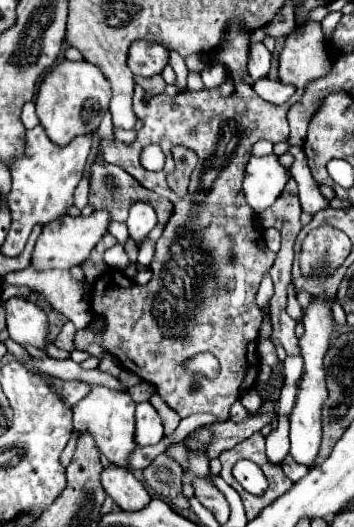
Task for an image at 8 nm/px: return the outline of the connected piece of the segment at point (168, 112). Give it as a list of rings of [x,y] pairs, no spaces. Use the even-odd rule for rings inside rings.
[[[306,23],[304,27],[298,29],[298,33],[294,31],[289,34],[279,55],[279,81],[296,85],[296,93],[290,97],[290,101],[282,105],[272,105],[268,101],[262,101],[254,93],[254,89],[242,79],[242,71],[246,69],[246,39],[250,39],[248,33],[240,31],[236,25],[230,25],[220,49],[210,53],[212,59],[222,61],[228,69],[228,77],[224,85],[218,89],[184,91],[172,99],[166,95],[156,95],[146,103],[144,89],[136,85],[134,113],[138,119],[144,121],[144,127],[138,131],[132,143],[122,143],[114,139],[114,141],[100,141],[100,147],[98,147],[100,157],[106,163],[114,163],[122,167],[134,179],[138,179],[142,187],[152,189],[154,193],[170,199],[174,203],[174,215],[170,217],[162,237],[156,243],[156,255],[152,261],[152,281],[148,285],[141,286],[134,283],[117,269],[108,271],[106,275],[102,275],[102,279],[94,283],[94,291],[90,299],[92,311],[96,313],[96,317],[104,319],[106,327],[104,327],[104,333],[100,335],[94,335],[90,329],[80,329],[76,333],[76,347],[84,351],[92,341],[96,341],[112,357],[116,357],[124,369],[152,383],[158,395],[166,401],[166,405],[174,409],[180,417],[188,417],[204,411],[204,413],[216,415],[220,421],[226,421],[230,417],[230,405],[256,383],[256,373],[258,373],[256,337],[260,329],[260,309],[254,297],[262,277],[272,267],[276,253],[272,253],[266,247],[264,233],[254,223],[256,213],[250,209],[250,205],[246,205],[246,199],[242,197],[242,177],[246,173],[246,163],[250,159],[252,145],[260,139],[270,139],[274,143],[288,141],[288,131],[290,131],[287,120],[288,109],[302,97],[308,81],[320,79],[332,69],[332,61],[324,51],[324,35],[320,29],[320,23]],[[150,143],[160,145],[166,155],[164,169],[156,173],[146,171],[138,159],[142,147]],[[174,145],[184,145],[186,149],[192,149],[198,155],[198,167],[192,173],[190,189],[184,199],[178,199],[166,185],[166,175],[174,169],[174,159],[172,159]],[[200,351],[210,351],[220,363],[220,373],[214,381],[194,381],[194,375],[184,369],[184,361],[198,355]]]

